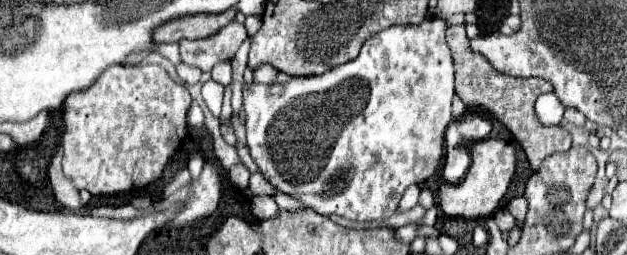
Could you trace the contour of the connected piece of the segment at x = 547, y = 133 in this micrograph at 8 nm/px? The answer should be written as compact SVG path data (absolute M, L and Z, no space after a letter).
M449 26L447 28L447 44L453 54L455 64L455 90L463 98L467 108L483 108L495 118L499 118L511 134L517 138L521 148L527 154L527 160L533 170L541 166L541 162L553 152L565 152L571 148L571 134L563 126L543 126L535 114L535 100L539 94L553 92L553 86L541 78L513 78L493 70L491 62L469 50L465 26Z

